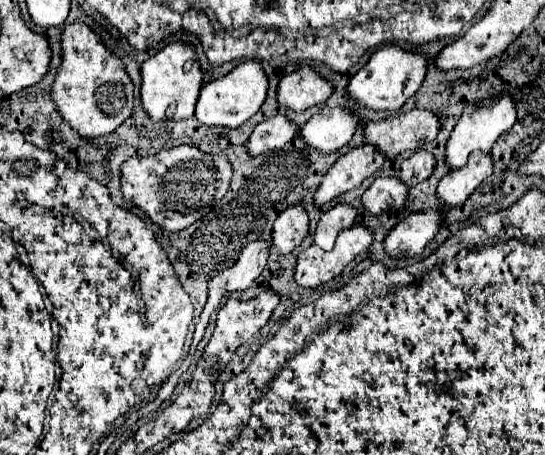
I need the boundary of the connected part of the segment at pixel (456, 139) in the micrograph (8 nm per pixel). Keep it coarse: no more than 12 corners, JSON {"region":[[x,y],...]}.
{"region":[[509,96],[465,108],[445,164],[459,170],[471,152],[491,152],[517,120]]}

